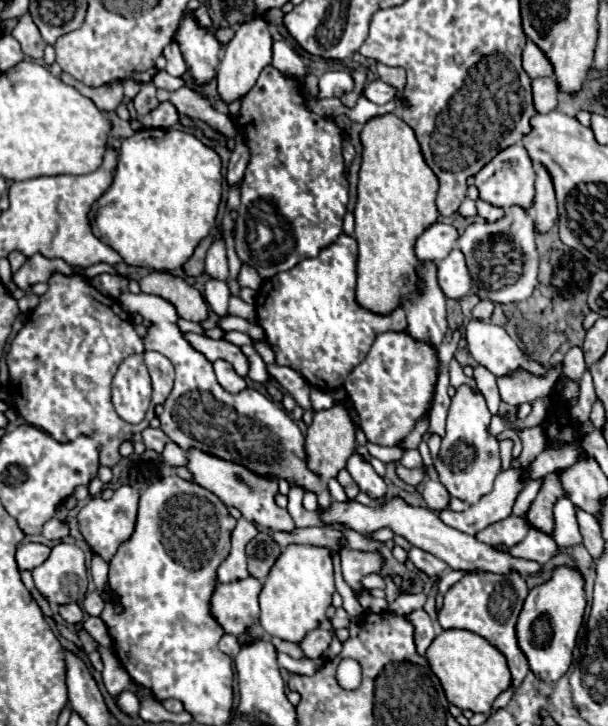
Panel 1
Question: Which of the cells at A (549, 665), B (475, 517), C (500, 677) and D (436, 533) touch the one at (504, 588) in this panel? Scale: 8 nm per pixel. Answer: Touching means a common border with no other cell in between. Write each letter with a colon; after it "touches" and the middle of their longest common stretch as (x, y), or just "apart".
A: touches (516, 635)
B: apart
C: touches (493, 647)
D: touches (498, 573)

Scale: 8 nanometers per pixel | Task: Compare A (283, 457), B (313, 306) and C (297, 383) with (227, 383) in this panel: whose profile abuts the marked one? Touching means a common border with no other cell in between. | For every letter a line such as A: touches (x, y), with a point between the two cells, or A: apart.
A: touches (221, 385)
B: apart
C: apart

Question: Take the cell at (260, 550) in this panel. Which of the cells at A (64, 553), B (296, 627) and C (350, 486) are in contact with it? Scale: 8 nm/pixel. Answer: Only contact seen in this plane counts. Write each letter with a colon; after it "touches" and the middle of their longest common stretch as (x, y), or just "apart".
A: apart
B: touches (273, 564)
C: apart

